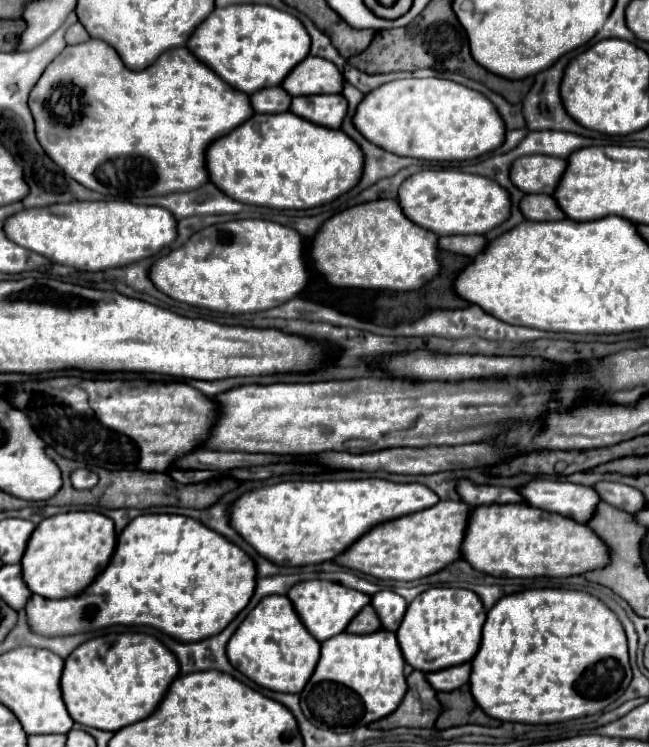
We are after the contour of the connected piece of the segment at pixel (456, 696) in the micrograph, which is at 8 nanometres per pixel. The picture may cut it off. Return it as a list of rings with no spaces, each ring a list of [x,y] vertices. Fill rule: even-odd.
[[[464,685],[452,693],[438,693],[438,699],[444,707],[442,715],[436,721],[436,729],[448,729],[464,723],[478,723],[488,727],[498,727],[500,721],[488,717],[474,701],[470,687]]]

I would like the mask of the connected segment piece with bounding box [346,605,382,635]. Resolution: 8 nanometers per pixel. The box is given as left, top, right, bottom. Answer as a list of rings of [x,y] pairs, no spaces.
[[[366,605],[366,607],[352,619],[352,623],[348,625],[346,631],[362,635],[362,633],[374,633],[374,631],[378,631],[380,627],[382,627],[382,625],[380,625],[380,619],[376,617],[376,611],[372,609],[372,605]]]

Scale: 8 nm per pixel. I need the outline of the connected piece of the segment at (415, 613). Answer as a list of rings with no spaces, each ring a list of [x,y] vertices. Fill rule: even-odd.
[[[452,587],[428,589],[408,605],[408,613],[396,631],[398,645],[406,663],[418,671],[432,673],[436,669],[448,669],[452,665],[462,665],[476,655],[484,621],[486,609],[476,593]]]

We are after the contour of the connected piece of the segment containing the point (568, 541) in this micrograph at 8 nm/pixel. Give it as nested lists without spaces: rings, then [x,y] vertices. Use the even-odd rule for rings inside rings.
[[[512,503],[472,509],[462,557],[492,577],[570,577],[604,569],[610,563],[610,549],[588,525],[532,505]]]

